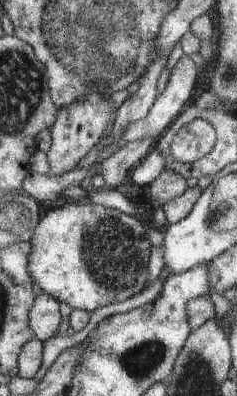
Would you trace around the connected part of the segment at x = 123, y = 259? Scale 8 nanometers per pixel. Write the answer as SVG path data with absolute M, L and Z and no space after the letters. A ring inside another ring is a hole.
M87 200L67 201L62 206L52 205L51 207L45 208L43 215L39 219L38 225L33 231L30 245L33 247L29 260L29 271L32 280L41 288L43 293L50 294L60 303L65 302L65 304L69 304L72 309L92 312L97 310L97 308L103 308L103 306L107 306L108 304L123 302L123 300L131 298L131 296L137 294L137 292L141 292L141 288L143 288L143 284L145 284L145 280L147 280L147 260L149 260L151 242L149 238L145 238L145 228L143 228L143 224L141 224L133 215L121 214L121 212L117 212L115 209L109 209Z

